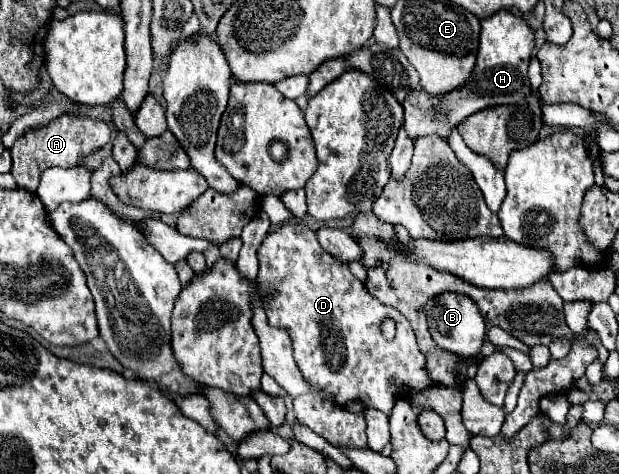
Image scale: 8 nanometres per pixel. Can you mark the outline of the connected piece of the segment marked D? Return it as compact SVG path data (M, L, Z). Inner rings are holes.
M307 224L275 228L265 236L257 256L257 284L265 294L273 292L273 298L265 302L267 320L289 332L297 368L315 390L323 390L323 398L337 400L337 406L359 400L363 408L377 408L389 416L395 402L403 398L403 386L409 388L409 396L437 386L427 374L407 318L371 296L339 258L321 248L317 234ZM387 316L397 322L393 340L385 340L379 330Z

